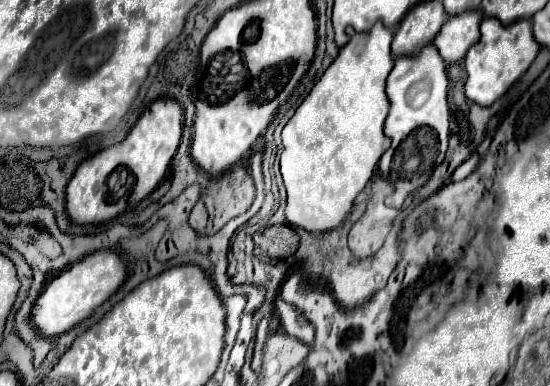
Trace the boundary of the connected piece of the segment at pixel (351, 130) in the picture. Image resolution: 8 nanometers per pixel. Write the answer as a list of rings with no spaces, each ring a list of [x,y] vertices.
[[[376,23],[376,27],[372,27],[370,31],[356,33],[340,49],[338,57],[322,73],[308,97],[300,103],[292,119],[282,129],[284,151],[280,157],[280,169],[288,191],[286,219],[290,225],[302,227],[306,231],[332,231],[340,227],[350,217],[356,197],[374,175],[378,159],[390,147],[390,139],[384,135],[384,119],[390,107],[384,87],[386,77],[394,67],[390,41],[392,31],[382,23]]]

